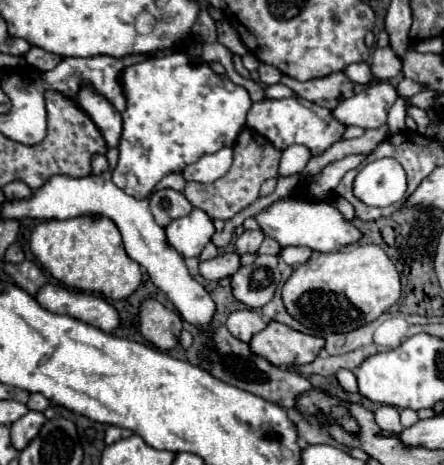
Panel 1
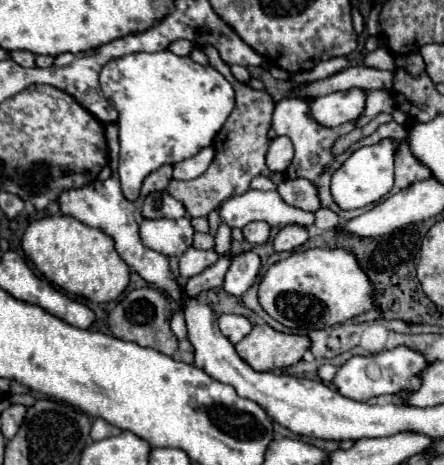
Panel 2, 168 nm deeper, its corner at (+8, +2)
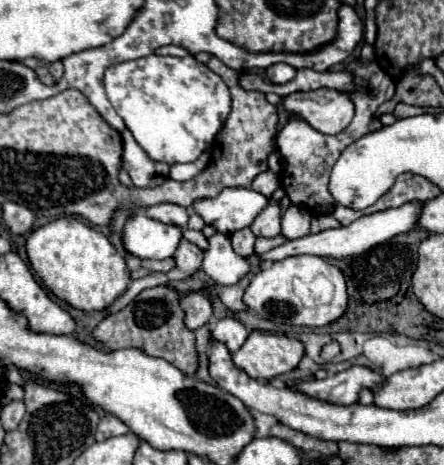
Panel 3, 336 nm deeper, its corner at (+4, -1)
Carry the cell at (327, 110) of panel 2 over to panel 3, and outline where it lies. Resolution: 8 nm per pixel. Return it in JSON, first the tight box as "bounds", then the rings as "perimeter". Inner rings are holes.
{"bounds":[284,89,354,135],"perimeter":[[[334,89],[292,93],[284,99],[284,109],[324,135],[340,133],[354,117],[354,103],[346,93]]]}

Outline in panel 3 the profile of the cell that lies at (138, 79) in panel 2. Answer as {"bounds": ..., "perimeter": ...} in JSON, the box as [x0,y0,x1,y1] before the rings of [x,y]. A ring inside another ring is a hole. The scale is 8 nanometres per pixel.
{"bounds":[104,55,230,165],"perimeter":[[[148,55],[134,61],[124,61],[106,69],[104,85],[112,107],[124,119],[126,129],[134,135],[136,143],[150,155],[150,159],[168,165],[192,163],[192,159],[198,159],[206,149],[210,149],[216,133],[220,131],[224,119],[230,113],[228,87],[206,65],[198,63],[194,55],[186,55],[186,57]]]}

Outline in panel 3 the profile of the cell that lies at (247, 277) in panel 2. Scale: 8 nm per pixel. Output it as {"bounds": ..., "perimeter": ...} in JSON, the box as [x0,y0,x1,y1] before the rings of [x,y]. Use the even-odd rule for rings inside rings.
{"bounds":[202,233,248,285],"perimeter":[[[216,233],[208,239],[208,249],[204,251],[202,271],[220,285],[234,285],[248,273],[248,263],[244,257],[232,251],[228,235]]]}

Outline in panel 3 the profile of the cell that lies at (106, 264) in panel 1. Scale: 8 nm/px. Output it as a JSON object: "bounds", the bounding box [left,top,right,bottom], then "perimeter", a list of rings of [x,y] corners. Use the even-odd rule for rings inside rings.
{"bounds":[26,217,130,311],"perimeter":[[[60,217],[32,231],[26,239],[26,253],[42,283],[74,309],[102,311],[114,303],[130,283],[130,271],[122,253],[116,251],[104,233],[76,217]]]}

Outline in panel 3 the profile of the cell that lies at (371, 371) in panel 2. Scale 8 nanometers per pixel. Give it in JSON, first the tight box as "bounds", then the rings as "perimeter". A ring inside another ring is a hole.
{"bounds":[292,367,384,405],"perimeter":[[[350,367],[342,373],[330,375],[322,381],[300,381],[292,385],[294,391],[300,391],[312,399],[320,399],[334,405],[354,405],[358,401],[358,391],[362,387],[376,389],[380,387],[384,377],[368,367]]]}

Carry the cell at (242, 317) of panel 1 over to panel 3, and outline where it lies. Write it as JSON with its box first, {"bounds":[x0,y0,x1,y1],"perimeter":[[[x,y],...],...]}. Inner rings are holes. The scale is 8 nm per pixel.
{"bounds":[210,317,248,353],"perimeter":[[[224,317],[224,319],[216,321],[216,325],[214,325],[214,329],[210,331],[210,335],[212,335],[214,341],[224,343],[230,353],[236,353],[236,351],[242,347],[242,343],[246,341],[248,331],[246,331],[246,327],[244,327],[240,321],[236,321],[234,317]]]}

